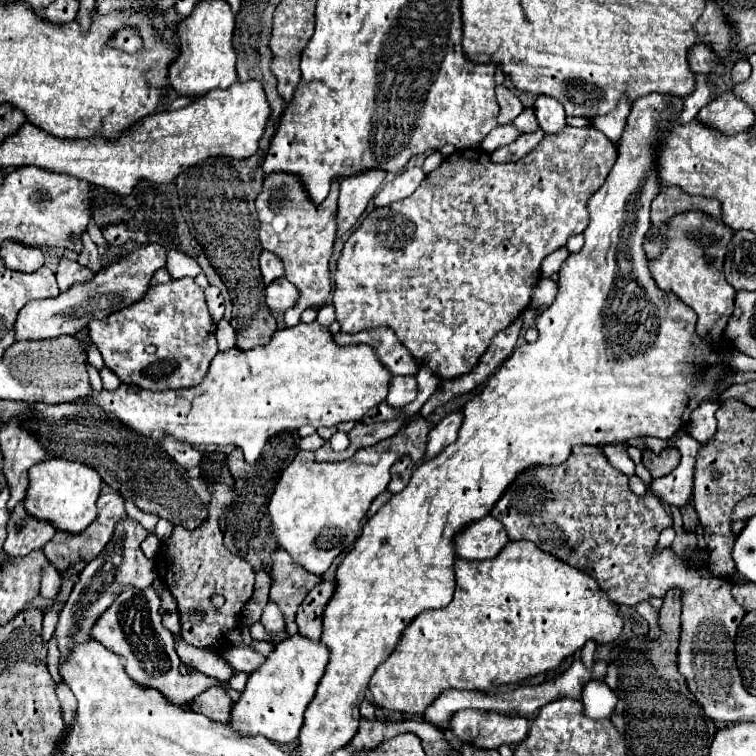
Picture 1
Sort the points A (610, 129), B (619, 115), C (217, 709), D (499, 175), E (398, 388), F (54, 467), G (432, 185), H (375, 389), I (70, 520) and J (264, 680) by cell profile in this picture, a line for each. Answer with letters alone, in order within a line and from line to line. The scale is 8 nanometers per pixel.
A B
C
D G
E
F I
H
J

